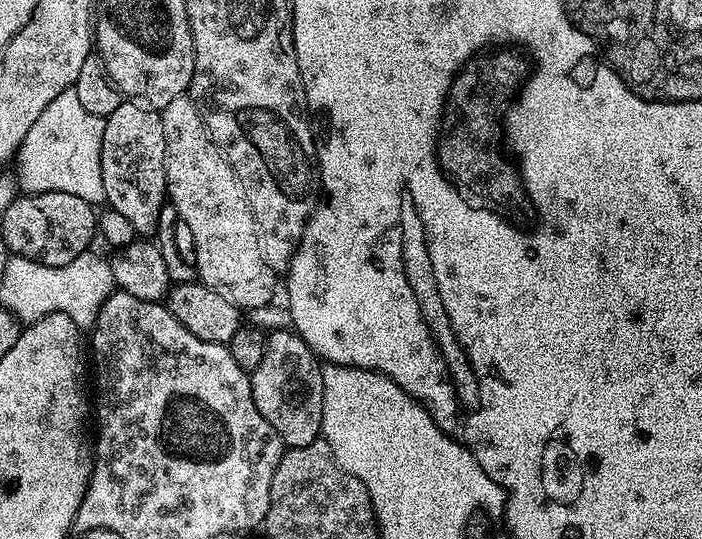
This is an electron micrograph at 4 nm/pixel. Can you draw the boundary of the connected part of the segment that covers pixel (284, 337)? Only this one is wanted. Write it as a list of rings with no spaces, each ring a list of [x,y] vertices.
[[[285,328],[267,333],[261,361],[250,374],[252,397],[258,414],[270,422],[283,444],[288,448],[310,446],[322,436],[322,364],[301,336]]]

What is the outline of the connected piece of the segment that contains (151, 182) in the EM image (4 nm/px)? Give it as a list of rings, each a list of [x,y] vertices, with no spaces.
[[[122,102],[114,114],[104,121],[102,134],[102,186],[107,207],[118,210],[118,214],[130,221],[137,237],[148,238],[155,233],[156,223],[160,221],[160,211],[166,207],[168,179],[164,169],[166,138],[162,134],[162,122],[159,111],[153,110],[140,102]]]

